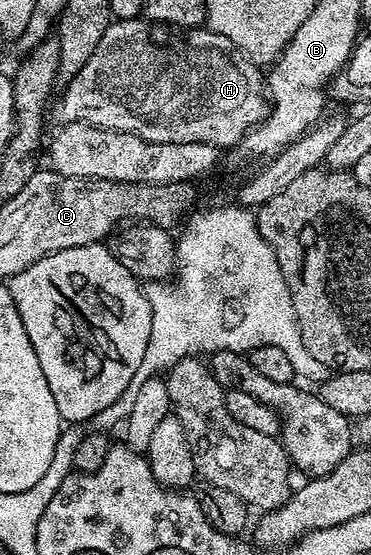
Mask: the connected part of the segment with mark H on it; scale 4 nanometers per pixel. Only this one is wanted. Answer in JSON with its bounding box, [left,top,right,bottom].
[52,17,268,146]

